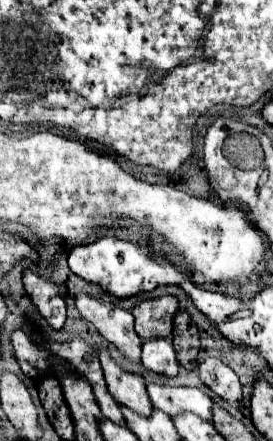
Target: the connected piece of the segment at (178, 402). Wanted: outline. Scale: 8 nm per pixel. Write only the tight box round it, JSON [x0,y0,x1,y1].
[147,385,213,421]

